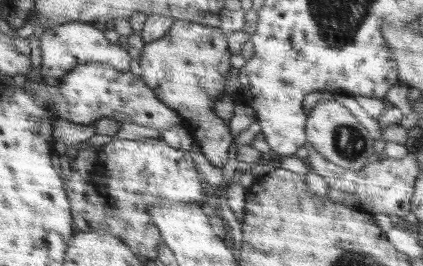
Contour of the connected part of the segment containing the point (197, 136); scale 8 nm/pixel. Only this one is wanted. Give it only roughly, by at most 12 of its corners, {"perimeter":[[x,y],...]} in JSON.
{"perimeter":[[175,19],[144,42],[142,81],[221,169],[213,113],[232,68],[219,27]]}

